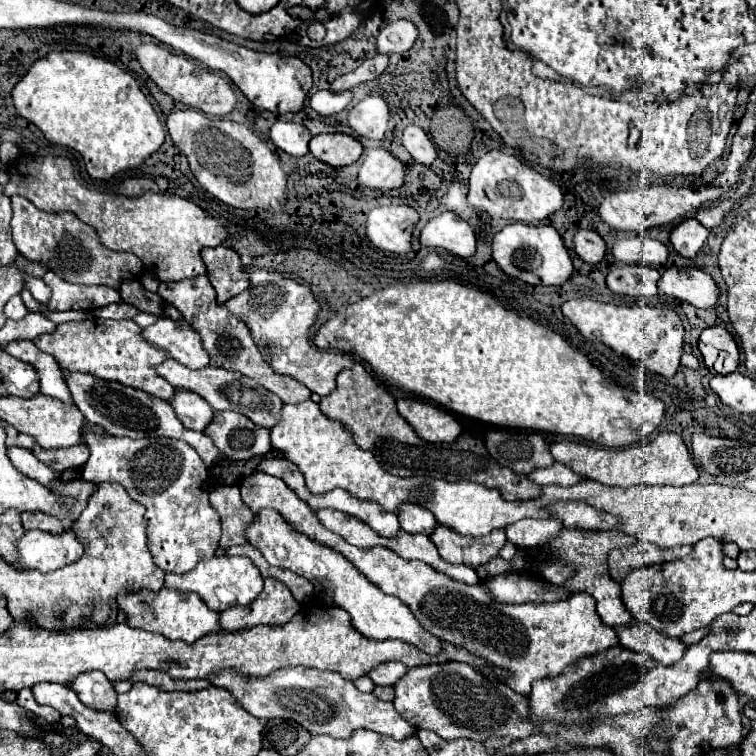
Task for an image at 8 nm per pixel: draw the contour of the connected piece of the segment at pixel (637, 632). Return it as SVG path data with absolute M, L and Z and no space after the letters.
M632 621L628 627L614 627L618 641L622 647L642 651L652 655L658 663L672 665L684 655L684 643L674 637L666 637L654 627L648 627L648 623L636 623Z

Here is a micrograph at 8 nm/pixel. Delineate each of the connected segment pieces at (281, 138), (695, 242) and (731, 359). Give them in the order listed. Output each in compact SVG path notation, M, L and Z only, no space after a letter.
M276 121L270 129L270 139L278 149L286 151L288 155L300 157L308 153L308 143L312 135L304 125L296 125L290 121Z
M694 217L684 219L682 223L678 223L672 233L670 233L670 243L674 247L674 251L682 257L694 257L700 247L704 245L706 237L708 237L708 229L696 221Z
M708 327L702 331L700 335L700 343L698 343L702 355L704 355L704 363L706 367L714 373L712 365L718 357L718 351L726 351L728 357L724 361L724 371L722 373L734 373L738 367L738 345L734 341L734 337L724 329L724 327Z

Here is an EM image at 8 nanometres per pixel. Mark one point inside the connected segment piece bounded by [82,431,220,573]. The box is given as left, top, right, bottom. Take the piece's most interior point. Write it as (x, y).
(168, 477)

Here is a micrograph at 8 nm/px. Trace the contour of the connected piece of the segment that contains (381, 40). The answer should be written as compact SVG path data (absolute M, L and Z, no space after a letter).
M394 21L378 35L378 53L404 53L418 39L418 29L412 21Z

